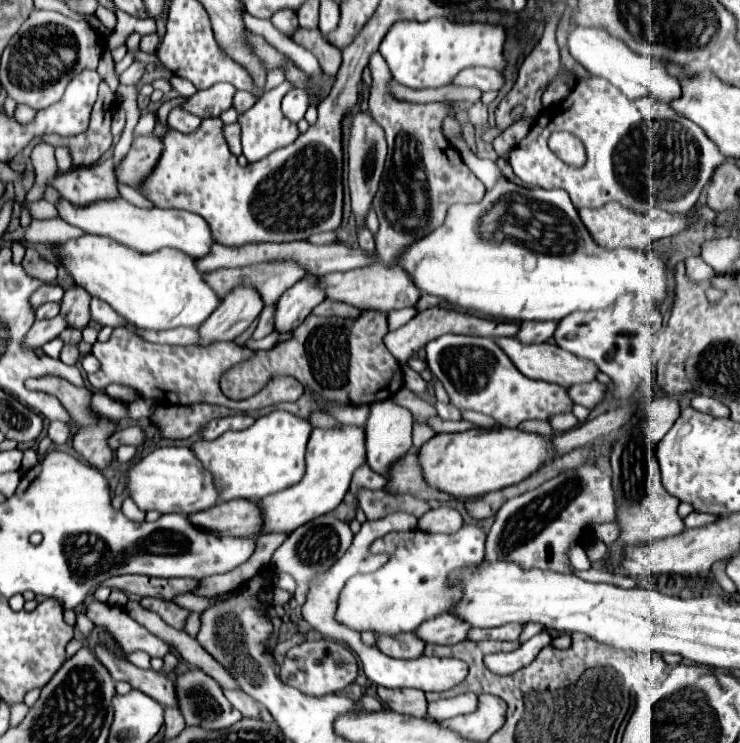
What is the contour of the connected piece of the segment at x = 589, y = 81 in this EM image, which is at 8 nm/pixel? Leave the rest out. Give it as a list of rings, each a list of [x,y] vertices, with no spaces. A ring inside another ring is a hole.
[[[588,76],[576,82],[570,96],[550,108],[544,108],[542,114],[534,120],[532,130],[524,140],[520,140],[510,152],[510,164],[514,174],[526,186],[538,188],[560,188],[570,194],[572,204],[580,208],[600,208],[608,202],[620,202],[626,208],[636,212],[644,212],[648,208],[662,208],[668,212],[690,212],[708,184],[716,166],[724,160],[718,146],[702,132],[700,126],[690,122],[688,118],[674,112],[666,102],[654,98],[638,98],[630,100],[614,88],[614,84],[602,80],[600,76]],[[554,132],[570,132],[582,140],[586,148],[586,164],[570,166],[564,164],[550,148],[548,138]]]

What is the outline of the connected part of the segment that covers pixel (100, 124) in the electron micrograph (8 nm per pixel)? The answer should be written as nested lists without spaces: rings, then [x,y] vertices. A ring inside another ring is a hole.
[[[100,84],[98,100],[94,104],[88,130],[78,134],[78,136],[68,138],[66,142],[62,142],[62,136],[46,134],[46,136],[42,136],[42,142],[46,142],[54,148],[58,148],[58,146],[68,148],[74,168],[92,166],[112,146],[110,124],[112,124],[112,116],[116,112],[116,108],[118,108],[116,94],[106,84]]]

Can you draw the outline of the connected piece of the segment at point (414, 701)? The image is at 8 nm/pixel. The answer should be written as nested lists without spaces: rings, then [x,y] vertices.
[[[378,688],[378,700],[390,708],[392,712],[398,714],[408,714],[414,718],[424,718],[426,714],[426,698],[422,690],[414,690],[414,688]]]

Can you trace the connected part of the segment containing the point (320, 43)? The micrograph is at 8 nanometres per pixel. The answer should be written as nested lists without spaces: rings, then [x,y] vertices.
[[[298,28],[292,36],[292,40],[304,48],[308,48],[320,62],[320,68],[324,74],[328,76],[336,76],[338,66],[340,66],[340,50],[330,44],[322,32],[318,28],[314,30],[306,30],[306,28]]]

